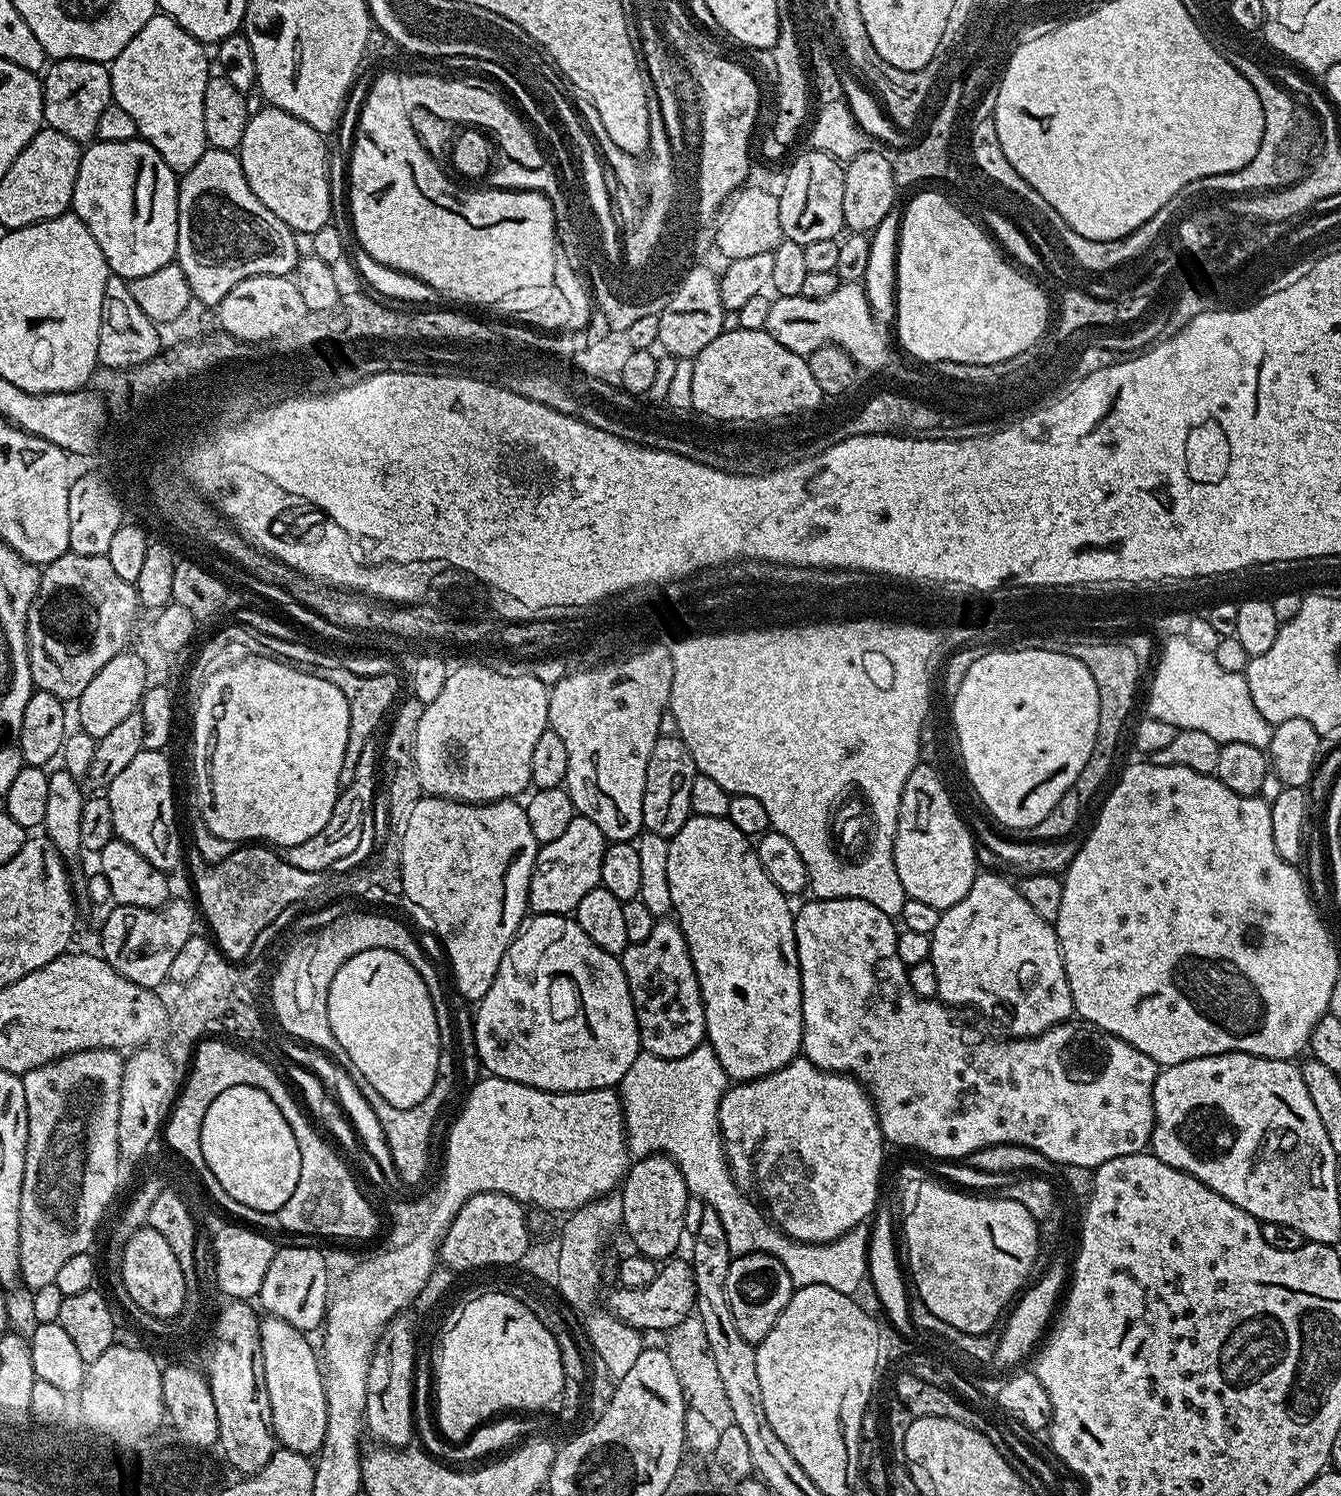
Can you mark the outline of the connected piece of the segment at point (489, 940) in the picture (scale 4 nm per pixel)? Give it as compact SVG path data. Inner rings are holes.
M421 795L420 800L410 810L408 816L402 821L404 833L398 836L400 843L400 887L403 895L408 895L408 900L412 904L417 904L426 915L432 919L432 924L436 927L436 932L440 935L440 940L444 943L444 952L448 955L448 960L452 963L452 976L456 979L456 988L461 992L465 1001L479 1002L490 990L494 978L498 974L498 966L510 946L510 942L520 931L525 923L528 906L528 887L532 881L532 871L536 865L536 853L538 845L534 834L530 834L530 818L526 818L524 804L519 799L496 800L492 804L463 804L461 800L444 800L440 796Z

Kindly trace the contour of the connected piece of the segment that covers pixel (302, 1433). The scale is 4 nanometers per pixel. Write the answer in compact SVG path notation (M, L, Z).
M265 1315L259 1321L262 1370L266 1378L266 1394L270 1394L272 1431L283 1447L306 1457L319 1452L326 1438L326 1394L324 1373L318 1352L312 1349L307 1335L282 1318Z

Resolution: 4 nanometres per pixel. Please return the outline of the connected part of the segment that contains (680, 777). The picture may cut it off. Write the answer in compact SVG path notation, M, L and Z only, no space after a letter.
M661 736L654 742L654 750L650 750L650 762L646 766L646 790L642 794L642 818L647 831L652 831L656 836L670 838L678 834L678 830L682 830L688 817L693 815L690 790L694 787L697 774L694 758L690 758L690 750L686 750L686 742L682 742L679 736Z

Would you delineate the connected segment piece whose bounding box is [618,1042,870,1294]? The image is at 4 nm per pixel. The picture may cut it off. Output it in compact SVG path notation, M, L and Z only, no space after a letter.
M699 1044L693 1052L682 1058L658 1058L646 1051L641 1051L638 1058L634 1058L634 1066L626 1070L620 1079L618 1091L620 1104L624 1107L624 1129L628 1131L628 1151L633 1157L643 1158L653 1154L669 1156L682 1170L684 1181L689 1193L699 1196L707 1207L718 1214L722 1226L726 1230L726 1244L730 1246L733 1258L746 1254L766 1254L778 1258L786 1266L796 1288L806 1286L830 1286L830 1290L852 1294L868 1274L868 1242L870 1228L862 1223L851 1228L836 1240L828 1244L807 1244L801 1240L794 1240L776 1227L775 1223L759 1207L755 1208L743 1196L741 1185L737 1184L732 1169L728 1166L728 1158L724 1155L724 1138L720 1134L720 1103L725 1092L730 1087L730 1081L718 1054L714 1054L711 1044Z

